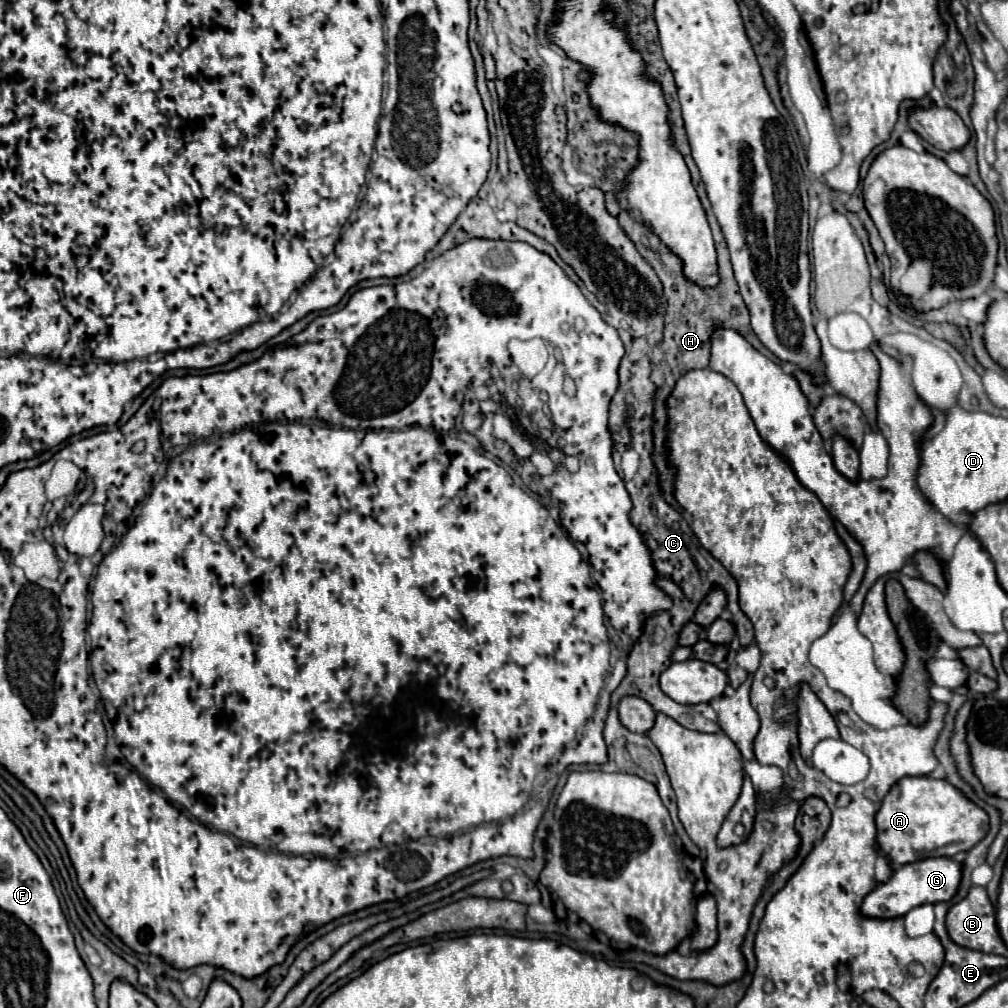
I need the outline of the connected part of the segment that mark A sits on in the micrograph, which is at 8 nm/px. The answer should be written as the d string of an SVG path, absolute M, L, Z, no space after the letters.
M903 777L899 783L891 787L887 797L881 803L881 809L875 815L877 823L877 845L887 853L893 867L915 863L927 857L953 857L959 851L969 851L975 847L989 831L989 815L969 801L957 787L953 787L947 779L933 777Z

